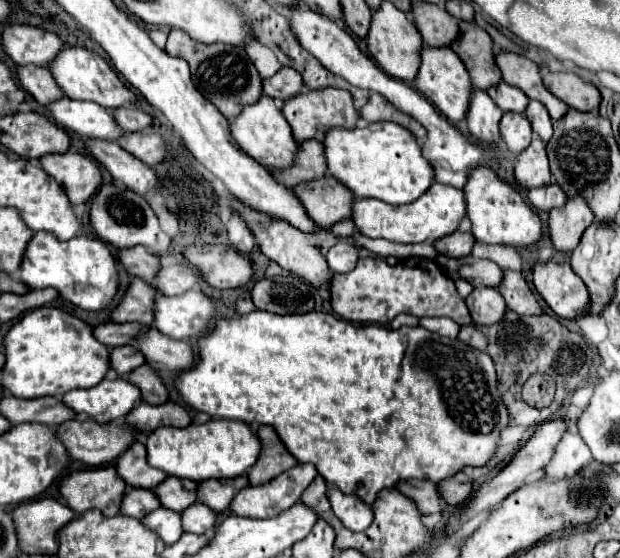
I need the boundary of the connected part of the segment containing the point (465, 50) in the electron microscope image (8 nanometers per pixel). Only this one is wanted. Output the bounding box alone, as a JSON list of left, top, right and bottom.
[451,22,501,90]

